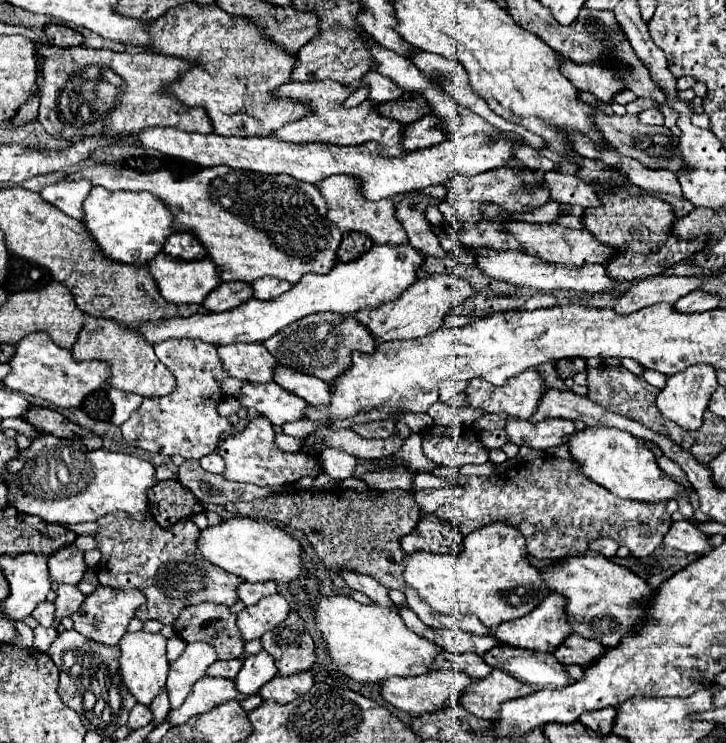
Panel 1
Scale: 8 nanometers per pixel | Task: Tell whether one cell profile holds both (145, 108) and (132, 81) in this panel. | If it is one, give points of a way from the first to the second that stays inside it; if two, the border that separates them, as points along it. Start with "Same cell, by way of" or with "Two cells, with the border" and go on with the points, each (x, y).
Same cell, by way of (140, 94)

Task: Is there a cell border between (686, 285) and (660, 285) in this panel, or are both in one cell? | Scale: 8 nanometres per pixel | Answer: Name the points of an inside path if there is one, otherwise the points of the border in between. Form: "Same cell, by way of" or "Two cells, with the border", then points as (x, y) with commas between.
Same cell, by way of (673, 285)

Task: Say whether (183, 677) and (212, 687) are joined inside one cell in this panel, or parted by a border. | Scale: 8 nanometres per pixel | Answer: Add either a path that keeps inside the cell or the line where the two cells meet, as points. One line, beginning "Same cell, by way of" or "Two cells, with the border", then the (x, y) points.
Two cells, with the border (171, 709), (178, 709), (185, 702), (188, 694), (190, 694), (191, 687), (200, 678), (205, 676)

